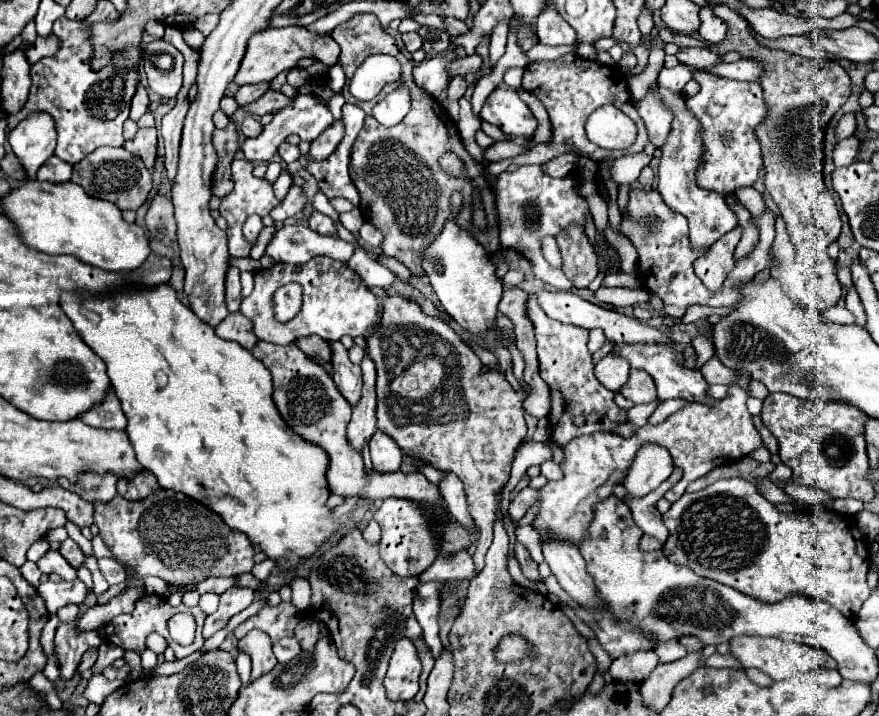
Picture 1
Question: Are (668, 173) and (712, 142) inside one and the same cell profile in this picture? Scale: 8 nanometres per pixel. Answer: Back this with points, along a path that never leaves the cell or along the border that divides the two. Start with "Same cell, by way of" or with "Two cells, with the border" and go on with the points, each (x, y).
Two cells, with the border (696, 120), (696, 122), (700, 123), (699, 137), (701, 144), (701, 152), (700, 158), (697, 159), (696, 173), (694, 178), (696, 184), (699, 186)

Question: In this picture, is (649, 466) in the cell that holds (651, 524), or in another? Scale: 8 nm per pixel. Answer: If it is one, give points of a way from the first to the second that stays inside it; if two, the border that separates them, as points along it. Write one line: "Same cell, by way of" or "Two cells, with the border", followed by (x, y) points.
Two cells, with the border (628, 498), (641, 498), (648, 495), (671, 476), (674, 468)

